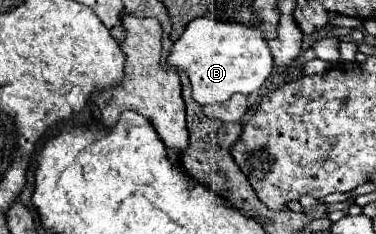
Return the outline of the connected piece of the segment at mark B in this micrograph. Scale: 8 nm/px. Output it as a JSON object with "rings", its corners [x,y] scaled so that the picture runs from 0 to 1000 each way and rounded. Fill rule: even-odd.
{"rings":[[[548,68],[500,94],[489,145],[463,179],[447,265],[500,316],[516,427],[537,453],[596,436],[628,393],[665,402],[686,385],[729,299],[729,248],[697,120],[681,103],[590,94]]]}

